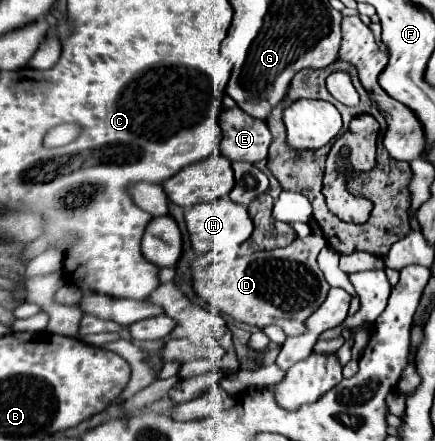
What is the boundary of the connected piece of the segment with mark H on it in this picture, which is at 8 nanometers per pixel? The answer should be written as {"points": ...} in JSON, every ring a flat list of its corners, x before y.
{"points":[[228,196,218,198,208,204,196,204,190,210,184,212,186,218,186,228,190,232,190,242,196,254,206,254,206,252,226,252,226,250,238,250,242,242,246,242,252,234,252,220,248,216,248,208,238,206,232,202]]}

